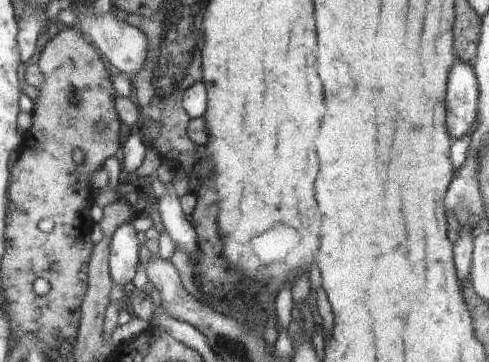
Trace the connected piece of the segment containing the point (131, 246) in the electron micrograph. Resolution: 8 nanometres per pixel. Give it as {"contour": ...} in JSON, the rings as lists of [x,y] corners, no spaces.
{"contour":[[[132,221],[124,222],[116,228],[111,242],[109,257],[110,277],[113,284],[122,288],[132,281],[140,263],[140,242]]]}

